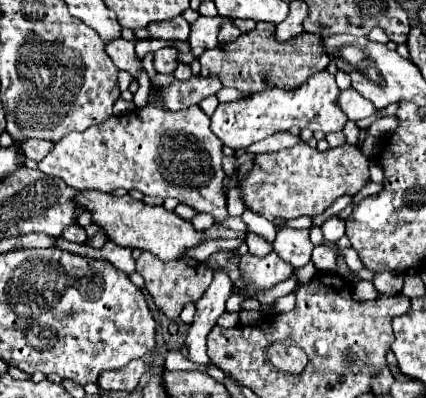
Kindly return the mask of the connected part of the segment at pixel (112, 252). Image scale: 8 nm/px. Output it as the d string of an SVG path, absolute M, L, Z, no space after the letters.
M58 237L56 238L55 246L64 250L74 251L74 253L80 253L84 257L108 259L112 265L116 265L116 269L120 269L124 273L134 273L136 271L136 261L132 259L132 249L118 247L112 241L108 241L102 249L92 249L92 247L84 247L84 245L74 245L74 243Z

